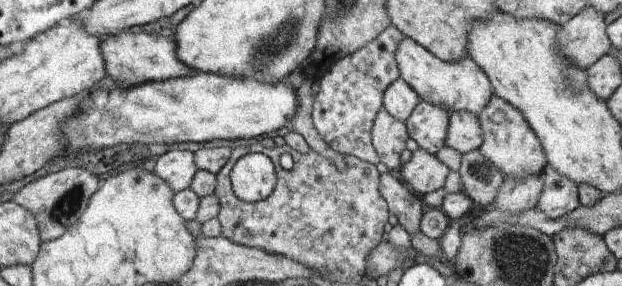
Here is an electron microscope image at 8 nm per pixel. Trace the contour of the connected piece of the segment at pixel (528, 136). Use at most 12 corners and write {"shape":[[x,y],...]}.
{"shape":[[497,95],[477,115],[479,151],[505,175],[491,207],[535,208],[546,151]]}

